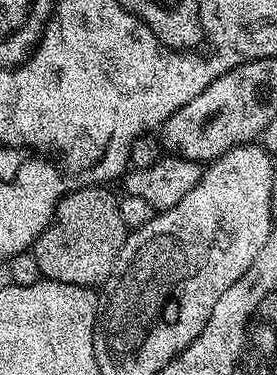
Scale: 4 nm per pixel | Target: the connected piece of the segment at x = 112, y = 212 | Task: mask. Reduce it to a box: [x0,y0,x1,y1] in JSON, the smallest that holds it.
[32,188,128,287]

